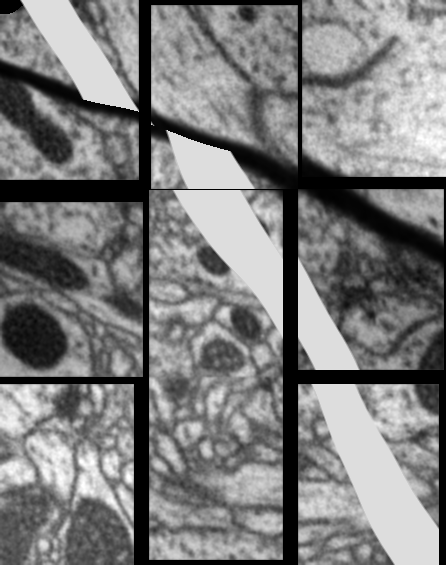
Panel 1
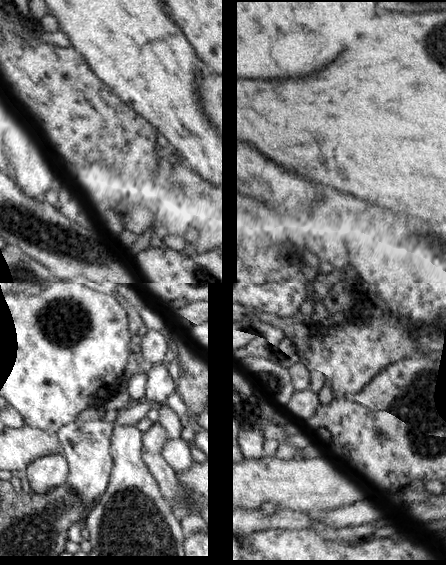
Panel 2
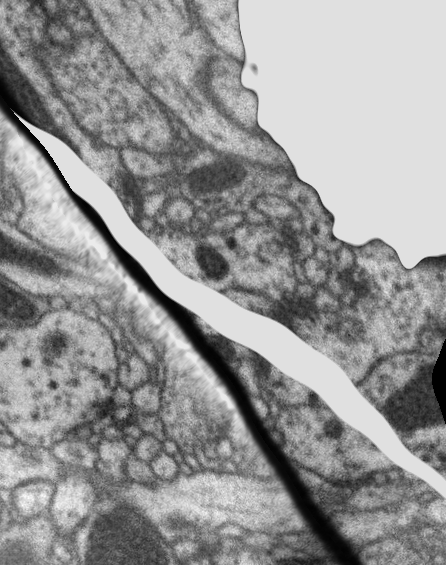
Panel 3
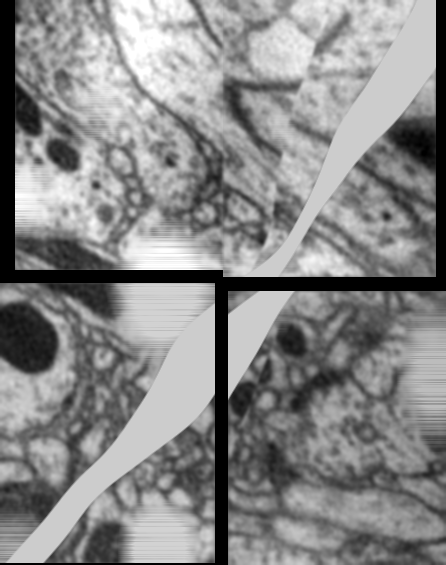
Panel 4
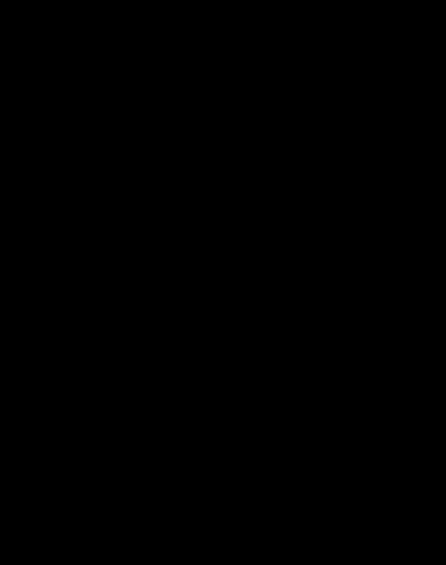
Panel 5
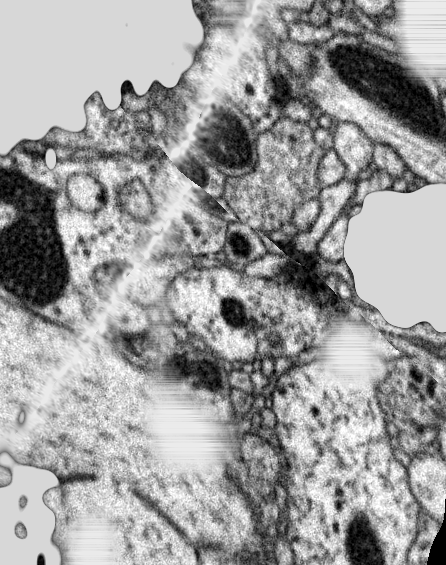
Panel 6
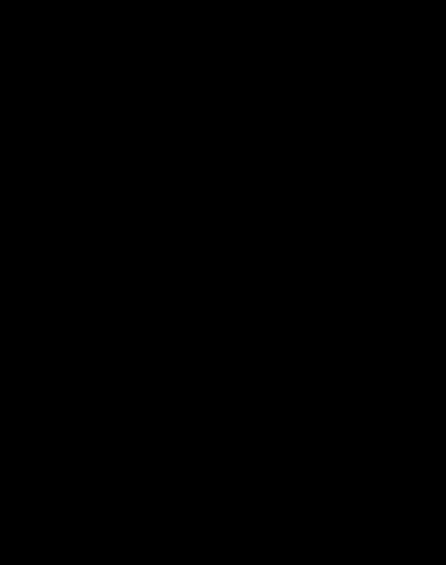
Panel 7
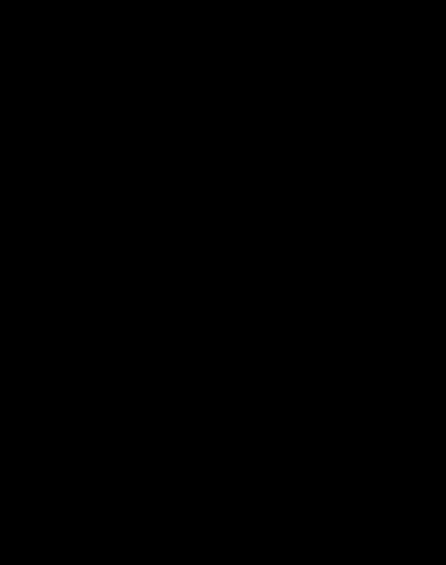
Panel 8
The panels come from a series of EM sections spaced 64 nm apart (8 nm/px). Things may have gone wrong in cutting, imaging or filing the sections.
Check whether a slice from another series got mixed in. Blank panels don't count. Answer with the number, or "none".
none

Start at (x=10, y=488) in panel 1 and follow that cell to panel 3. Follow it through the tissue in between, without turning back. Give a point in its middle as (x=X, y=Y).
(x=34, y=498)

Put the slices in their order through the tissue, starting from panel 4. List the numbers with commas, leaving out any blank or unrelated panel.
4, 1, 2, 3, 6

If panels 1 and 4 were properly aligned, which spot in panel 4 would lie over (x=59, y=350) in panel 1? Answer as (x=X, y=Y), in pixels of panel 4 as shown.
(x=50, y=351)

